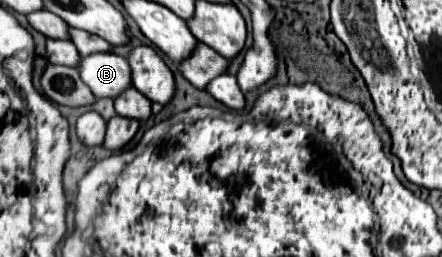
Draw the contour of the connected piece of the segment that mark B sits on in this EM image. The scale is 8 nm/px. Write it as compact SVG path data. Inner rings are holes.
M96 52L84 56L76 68L82 82L86 82L96 98L116 98L132 84L126 58L112 52Z

